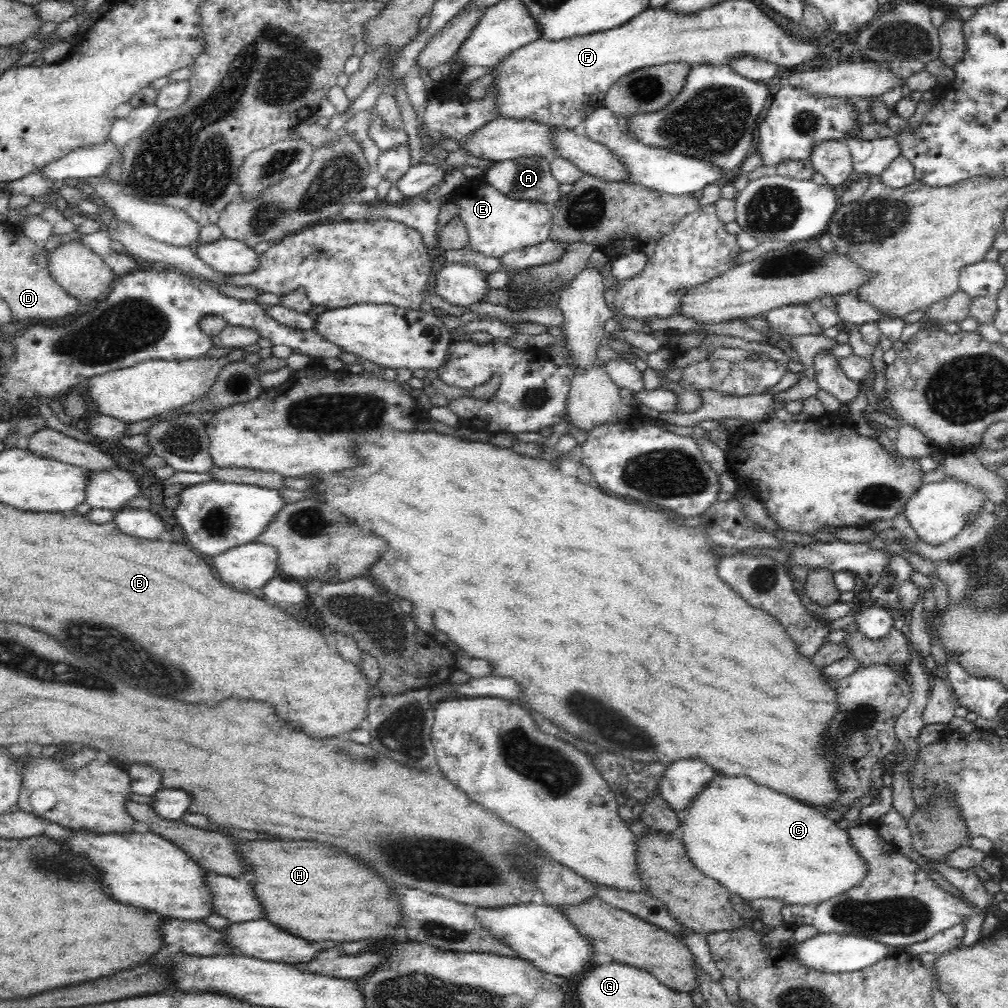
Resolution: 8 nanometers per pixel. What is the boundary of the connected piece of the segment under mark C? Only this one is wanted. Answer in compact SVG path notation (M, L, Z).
M723 775L710 780L704 790L692 802L688 803L681 812L679 816L678 837L684 843L686 853L688 853L688 857L694 864L694 867L698 868L698 871L702 871L706 877L716 880L721 886L728 889L730 893L736 894L740 899L746 900L746 902L755 899L771 898L783 900L786 905L820 905L822 902L848 893L850 888L860 885L865 880L866 873L869 872L869 864L857 854L856 849L850 843L849 836L846 836L844 832L840 832L832 824L832 819L827 818L826 815L814 812L812 808L804 808L800 802L796 802L792 798L786 798L784 794L778 794L778 792L766 788L766 786L756 786L750 780L746 780L746 778L734 778Z

